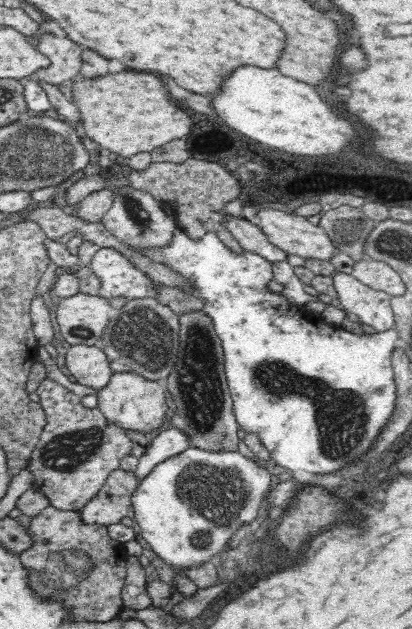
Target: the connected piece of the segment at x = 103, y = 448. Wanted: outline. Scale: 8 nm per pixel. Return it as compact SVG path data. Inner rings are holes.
M48 377L40 383L36 393L40 397L40 406L46 412L47 422L27 468L34 476L38 491L46 495L51 506L58 510L81 512L100 493L107 477L121 467L122 459L132 456L130 453L134 437L128 439L126 431L112 424L98 407L89 409L82 406L82 398Z

